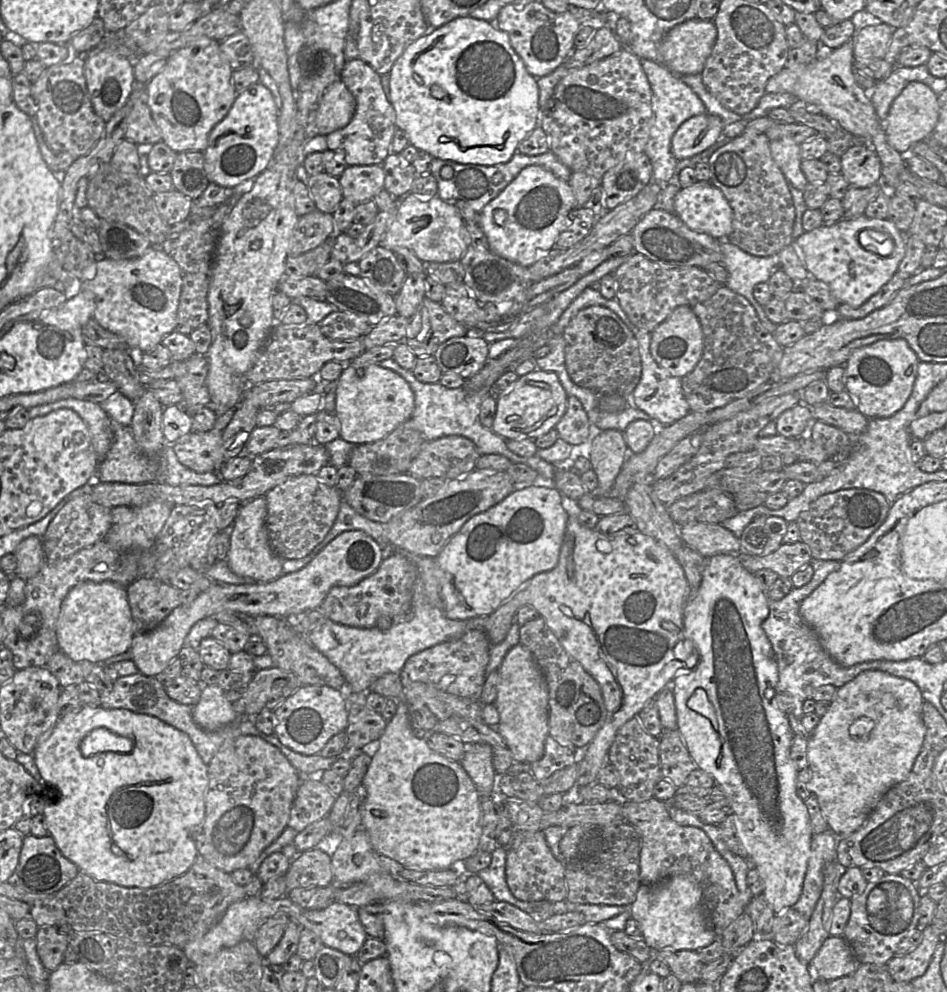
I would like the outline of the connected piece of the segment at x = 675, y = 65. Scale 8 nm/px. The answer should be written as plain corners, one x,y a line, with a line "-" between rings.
695,17
675,25
659,45
661,65
675,75
702,73
716,37
713,20

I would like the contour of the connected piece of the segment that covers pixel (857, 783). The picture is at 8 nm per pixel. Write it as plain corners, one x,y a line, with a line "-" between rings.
879,670
863,671
837,689
829,709
808,737
807,760
811,771
808,789
816,796
828,828
838,838
858,830
886,792
911,772
926,734
923,702
914,682

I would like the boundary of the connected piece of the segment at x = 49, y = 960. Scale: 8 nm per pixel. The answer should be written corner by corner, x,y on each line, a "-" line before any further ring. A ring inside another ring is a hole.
41,926
35,938
41,963
49,972
54,971
64,962
63,954
69,945
68,935
58,932
55,926

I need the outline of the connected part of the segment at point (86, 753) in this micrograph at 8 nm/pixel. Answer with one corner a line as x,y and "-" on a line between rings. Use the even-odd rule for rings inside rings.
100,727
90,731
81,741
79,748
84,757
91,757
107,751
130,753
133,747
134,743
130,738

